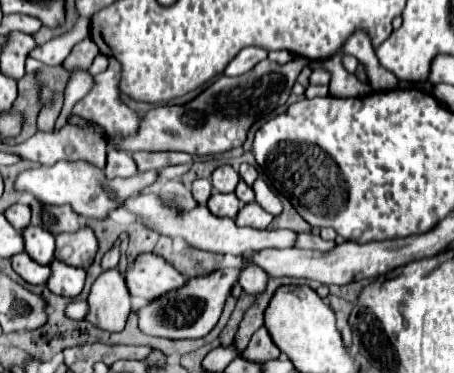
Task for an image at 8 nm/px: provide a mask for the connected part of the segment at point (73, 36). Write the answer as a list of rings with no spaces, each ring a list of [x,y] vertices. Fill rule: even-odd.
[[[79,16],[73,29],[49,40],[43,46],[37,46],[31,52],[31,56],[37,58],[37,60],[41,60],[41,56],[43,56],[45,58],[45,64],[57,66],[57,64],[61,64],[65,60],[73,46],[82,41],[85,36],[89,36],[89,18]]]

